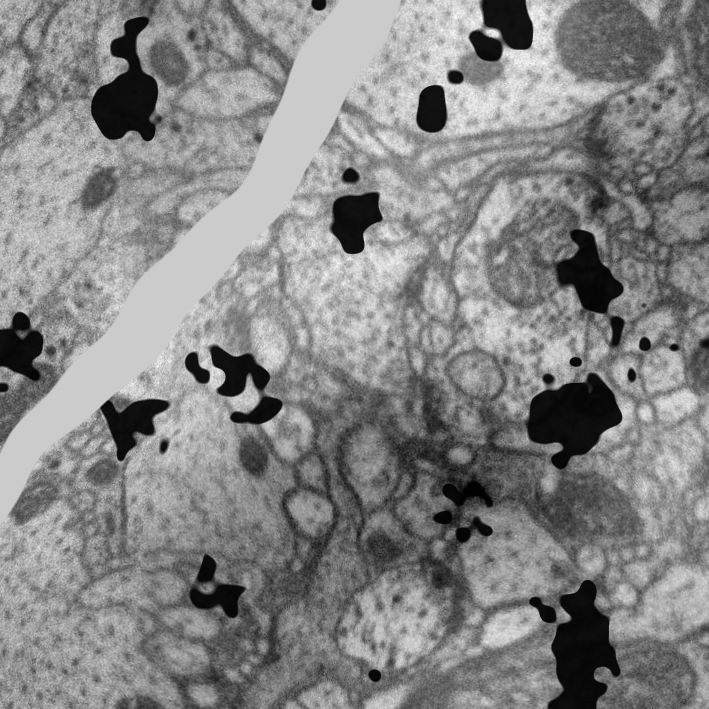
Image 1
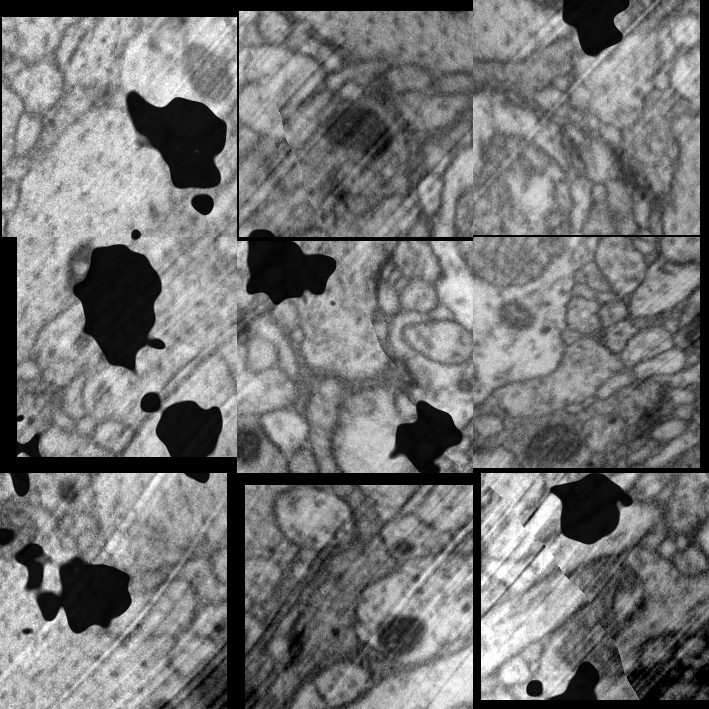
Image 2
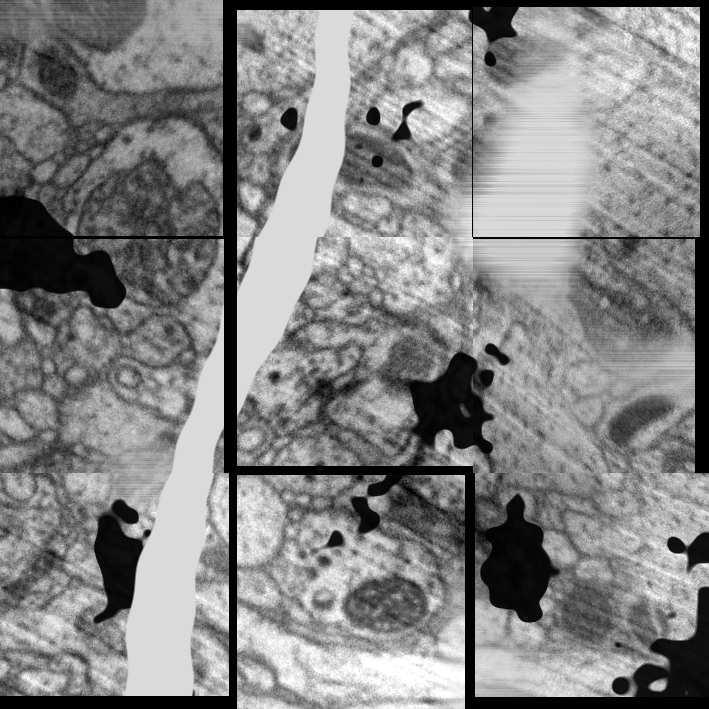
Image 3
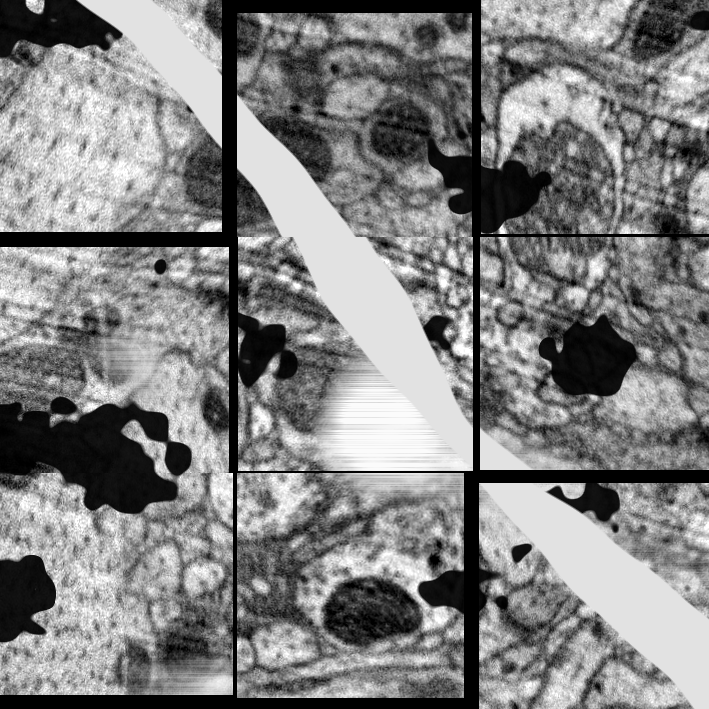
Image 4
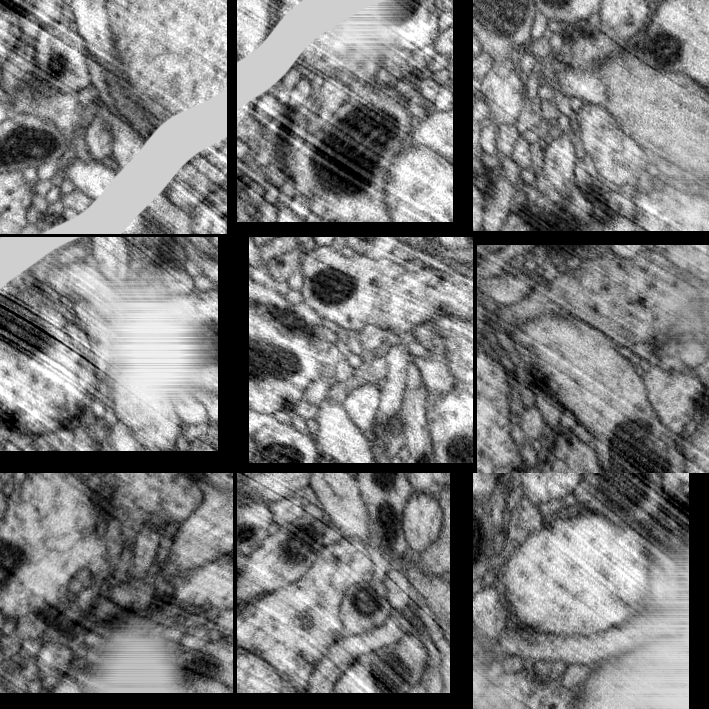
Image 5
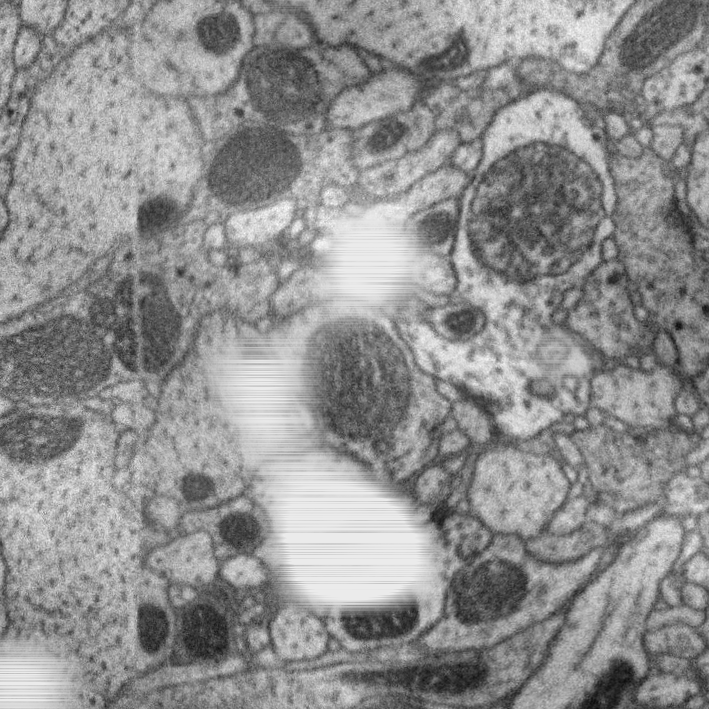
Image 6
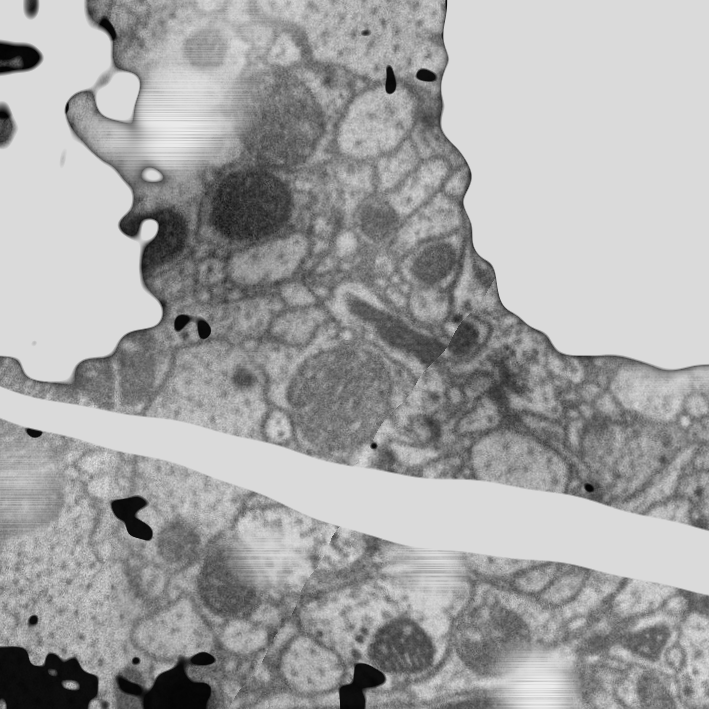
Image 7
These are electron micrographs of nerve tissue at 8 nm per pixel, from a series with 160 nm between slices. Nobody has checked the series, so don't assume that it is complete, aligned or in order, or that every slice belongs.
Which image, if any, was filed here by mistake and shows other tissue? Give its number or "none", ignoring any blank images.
5

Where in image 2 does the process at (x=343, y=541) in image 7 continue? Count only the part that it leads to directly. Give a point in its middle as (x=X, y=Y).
(x=313, y=518)

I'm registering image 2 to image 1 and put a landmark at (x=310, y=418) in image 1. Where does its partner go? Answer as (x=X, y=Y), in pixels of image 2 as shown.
(x=301, y=421)

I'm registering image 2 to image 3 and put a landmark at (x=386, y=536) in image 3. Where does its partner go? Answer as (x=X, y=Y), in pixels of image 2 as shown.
(x=398, y=571)

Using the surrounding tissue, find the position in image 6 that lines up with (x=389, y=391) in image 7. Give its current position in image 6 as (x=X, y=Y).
(x=406, y=366)

